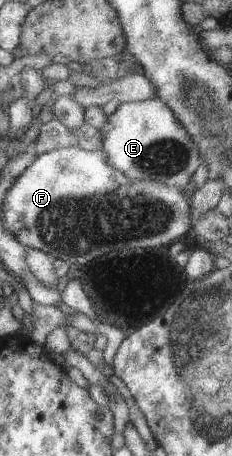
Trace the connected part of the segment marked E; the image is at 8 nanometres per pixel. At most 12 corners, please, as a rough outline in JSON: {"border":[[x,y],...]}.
{"border":[[156,97],[119,104],[97,130],[106,163],[181,189],[201,164]]}

